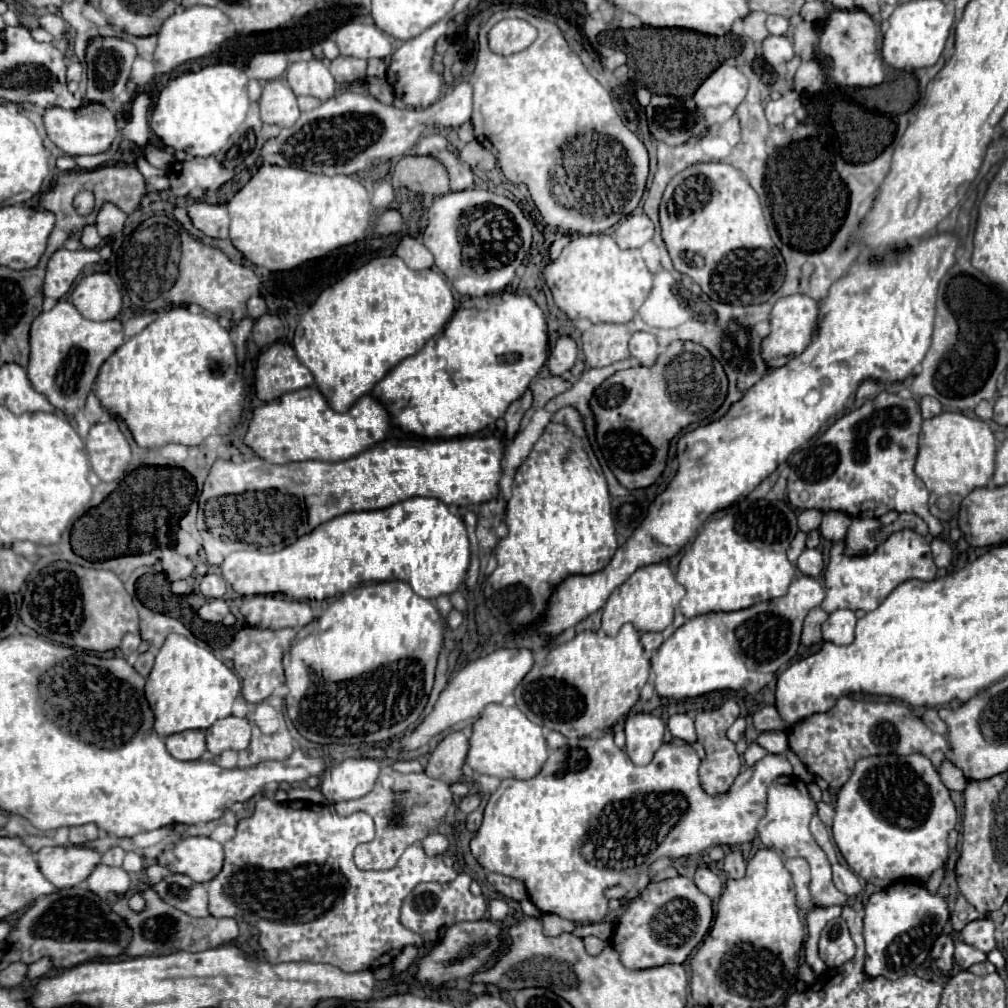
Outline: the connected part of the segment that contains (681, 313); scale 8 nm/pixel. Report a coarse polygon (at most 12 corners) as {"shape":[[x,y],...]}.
{"shape":[[669,272],[655,276],[639,308],[653,328],[675,328],[691,314],[671,292]]}

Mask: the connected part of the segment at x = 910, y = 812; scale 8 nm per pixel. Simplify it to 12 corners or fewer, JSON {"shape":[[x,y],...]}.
{"shape":[[925,756],[861,758],[833,838],[885,890],[925,884],[957,812]]}

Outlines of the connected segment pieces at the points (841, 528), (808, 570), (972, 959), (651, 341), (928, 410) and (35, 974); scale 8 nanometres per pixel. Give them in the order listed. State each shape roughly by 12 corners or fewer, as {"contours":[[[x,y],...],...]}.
{"contours":[[[825,512],[821,534],[841,540],[851,526],[845,512]],[[803,550],[797,568],[805,576],[819,578],[823,556],[819,550]],[[965,942],[955,946],[955,964],[967,970],[987,956]],[[635,332],[629,352],[643,366],[653,366],[659,356],[657,338]],[[931,396],[921,398],[923,418],[941,414],[941,404]],[[41,958],[29,966],[29,980],[49,974],[51,958]]]}

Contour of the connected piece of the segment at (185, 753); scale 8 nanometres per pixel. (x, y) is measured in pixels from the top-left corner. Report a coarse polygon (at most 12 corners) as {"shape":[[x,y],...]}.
{"shape":[[187,730],[165,738],[177,760],[199,760],[205,734]]}

